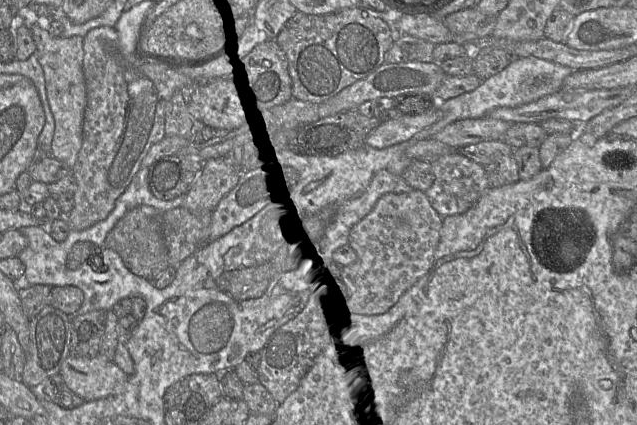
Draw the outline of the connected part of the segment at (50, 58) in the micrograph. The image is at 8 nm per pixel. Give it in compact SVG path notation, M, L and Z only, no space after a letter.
M22 20L31 30L36 44L37 58L42 66L47 99L55 121L51 155L73 169L83 141L83 120L87 102L83 75L83 37L53 37L44 22Z

